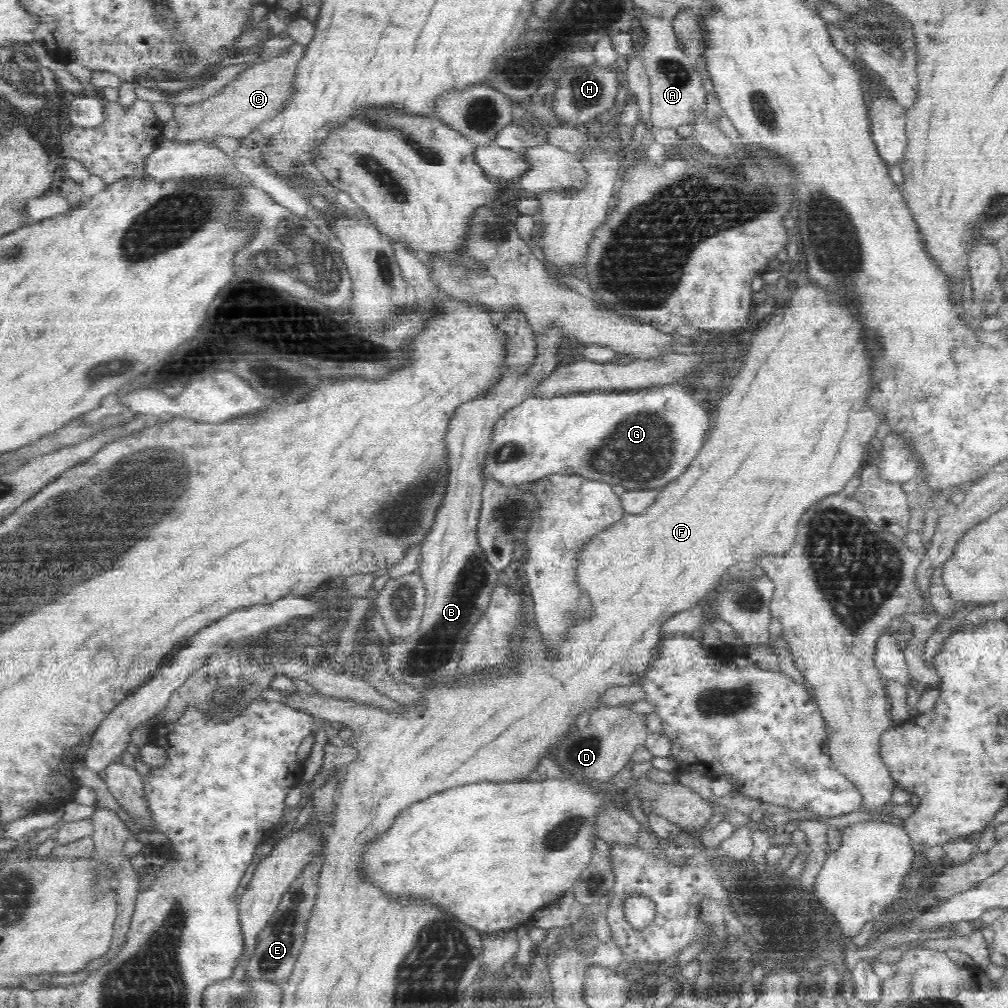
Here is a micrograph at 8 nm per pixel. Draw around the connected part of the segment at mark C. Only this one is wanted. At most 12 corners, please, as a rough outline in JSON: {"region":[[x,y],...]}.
{"region":[[304,52],[242,71],[221,93],[175,104],[178,144],[241,140],[276,116]]}

